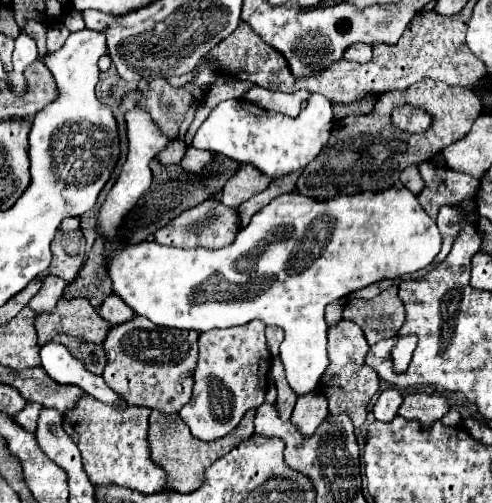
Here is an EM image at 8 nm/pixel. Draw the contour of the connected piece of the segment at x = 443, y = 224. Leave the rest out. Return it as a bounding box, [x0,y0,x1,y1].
[408,206,460,278]

